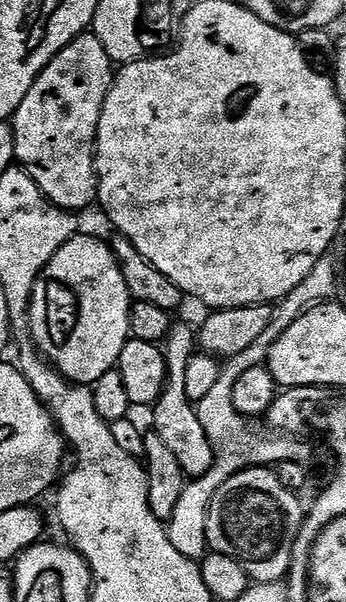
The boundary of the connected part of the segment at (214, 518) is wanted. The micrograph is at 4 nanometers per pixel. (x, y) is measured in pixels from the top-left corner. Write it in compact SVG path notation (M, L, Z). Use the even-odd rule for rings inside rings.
M247 467L230 477L218 489L214 501L208 510L206 533L209 548L217 555L234 557L242 569L246 569L249 580L253 584L279 583L288 574L288 566L292 560L294 541L298 537L300 527L304 523L306 507L300 504L301 496L282 485L279 474L266 467Z

